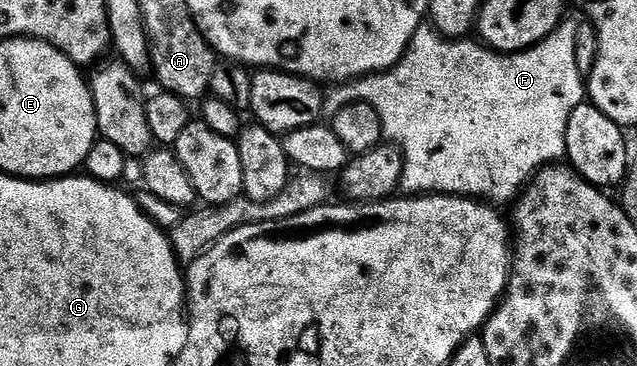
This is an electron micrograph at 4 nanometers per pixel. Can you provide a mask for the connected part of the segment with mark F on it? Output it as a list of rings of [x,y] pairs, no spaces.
[[[562,22],[561,26],[553,34],[548,35],[536,47],[528,47],[525,51],[514,51],[512,53],[498,53],[484,45],[478,45],[476,42],[473,44],[469,43],[470,41],[447,39],[437,32],[436,27],[422,25],[415,33],[415,37],[410,41],[409,48],[405,50],[404,57],[398,61],[396,67],[391,67],[389,70],[376,75],[364,76],[344,85],[330,86],[323,95],[324,114],[329,117],[338,115],[348,103],[363,102],[371,105],[371,109],[375,109],[375,113],[379,113],[382,136],[392,146],[399,148],[401,155],[405,158],[400,190],[406,196],[420,197],[426,193],[436,193],[439,195],[456,195],[458,197],[484,197],[489,201],[497,201],[493,199],[516,200],[526,184],[539,171],[566,158],[565,134],[567,133],[567,121],[571,117],[571,113],[575,113],[578,105],[586,102],[587,99],[587,79],[584,74],[581,76],[581,63],[577,60],[577,27],[569,22]]]

